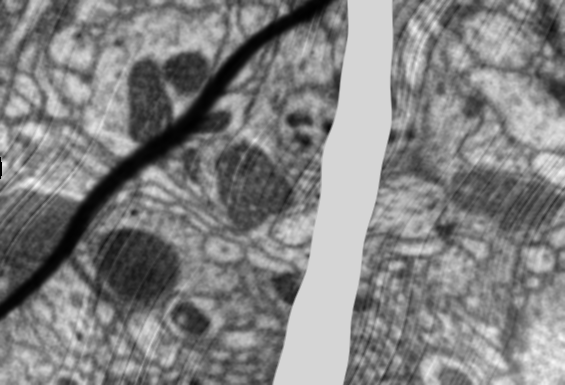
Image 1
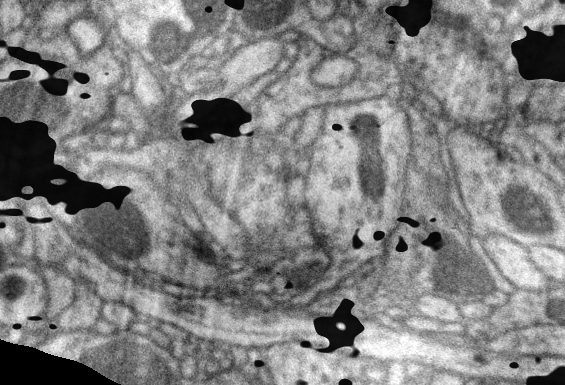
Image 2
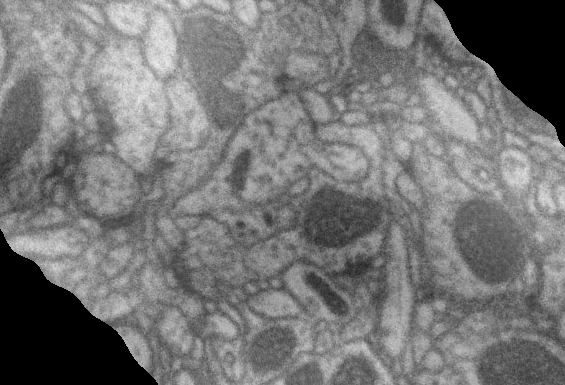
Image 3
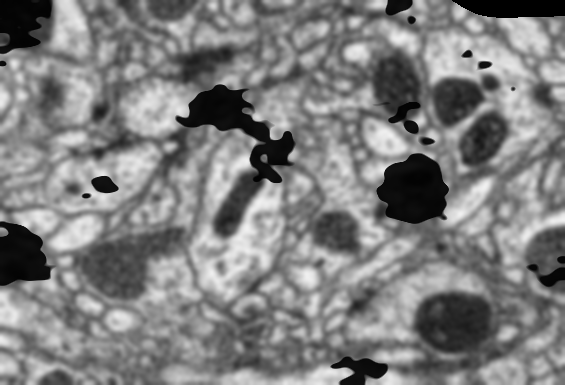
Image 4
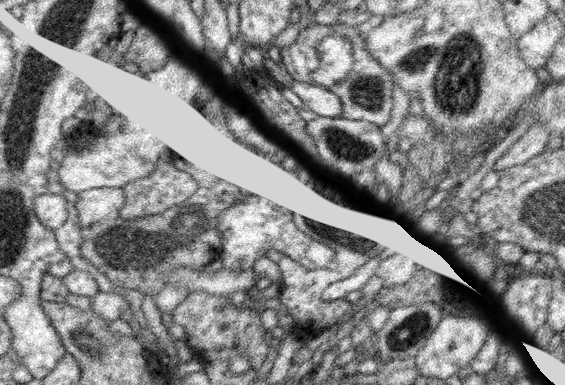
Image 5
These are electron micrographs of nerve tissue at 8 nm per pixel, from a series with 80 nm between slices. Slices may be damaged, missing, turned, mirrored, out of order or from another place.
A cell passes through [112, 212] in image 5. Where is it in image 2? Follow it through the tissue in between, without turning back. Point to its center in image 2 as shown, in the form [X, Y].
[511, 259]

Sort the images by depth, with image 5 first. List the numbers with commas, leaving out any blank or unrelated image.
5, 1, 3, 4, 2

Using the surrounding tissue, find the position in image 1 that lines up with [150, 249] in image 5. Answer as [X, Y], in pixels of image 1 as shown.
[505, 211]

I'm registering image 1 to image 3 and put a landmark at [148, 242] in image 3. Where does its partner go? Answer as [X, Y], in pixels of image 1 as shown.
[397, 8]

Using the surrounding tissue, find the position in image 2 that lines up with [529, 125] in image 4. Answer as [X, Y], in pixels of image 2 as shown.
[129, 12]

